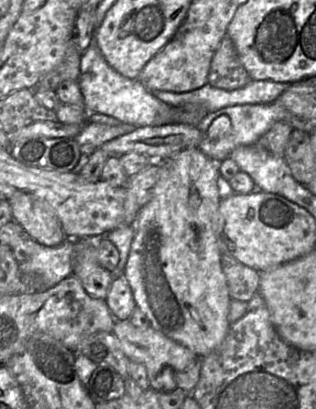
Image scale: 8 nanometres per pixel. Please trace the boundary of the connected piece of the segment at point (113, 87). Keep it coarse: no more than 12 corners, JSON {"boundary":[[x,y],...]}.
{"boundary":[[94,41],[77,83],[89,113],[136,127],[181,124],[178,107],[106,62]]}

